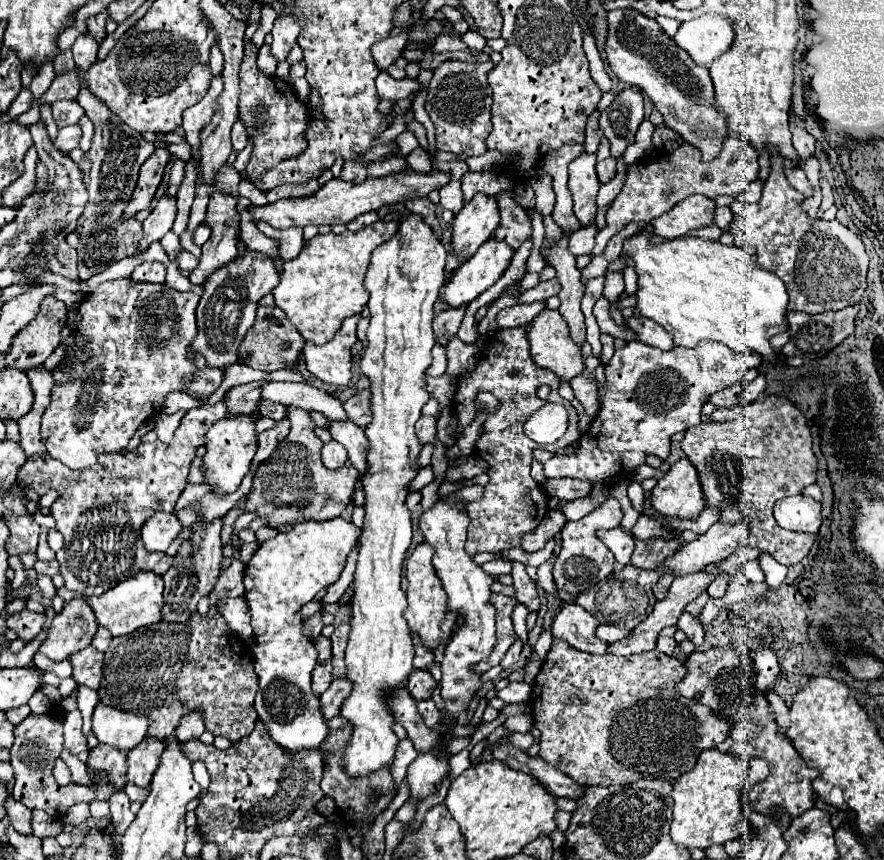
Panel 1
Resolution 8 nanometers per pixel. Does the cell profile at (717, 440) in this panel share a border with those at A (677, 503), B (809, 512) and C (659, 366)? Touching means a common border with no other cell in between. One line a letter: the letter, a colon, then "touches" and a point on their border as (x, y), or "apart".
A: touches (698, 479)
B: touches (782, 526)
C: touches (693, 425)

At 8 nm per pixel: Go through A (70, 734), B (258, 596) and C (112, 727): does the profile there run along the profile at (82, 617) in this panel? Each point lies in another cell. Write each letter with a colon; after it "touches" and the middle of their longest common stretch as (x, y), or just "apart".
A: apart
B: apart
C: apart

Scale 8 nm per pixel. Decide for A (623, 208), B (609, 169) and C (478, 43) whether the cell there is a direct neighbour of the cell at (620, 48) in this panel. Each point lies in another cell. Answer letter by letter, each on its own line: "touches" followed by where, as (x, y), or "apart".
A: touches (700, 151)
B: apart
C: apart

